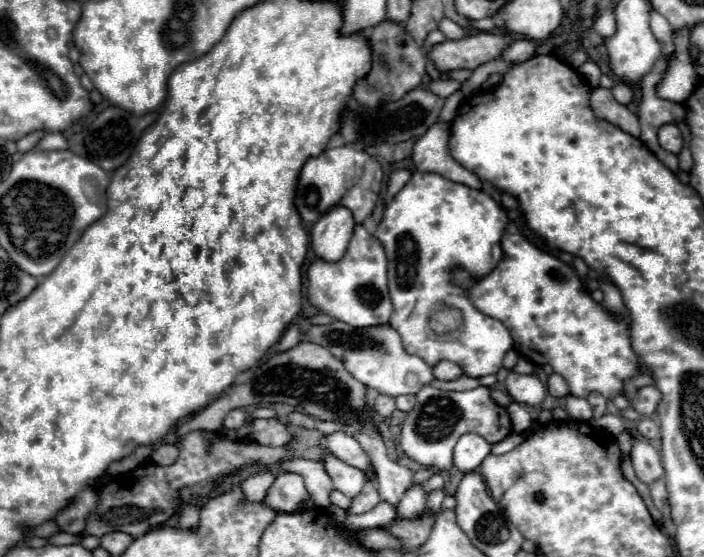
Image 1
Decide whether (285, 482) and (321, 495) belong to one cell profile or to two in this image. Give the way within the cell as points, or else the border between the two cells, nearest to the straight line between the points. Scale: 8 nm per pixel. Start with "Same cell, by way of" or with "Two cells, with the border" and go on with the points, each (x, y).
Two cells, with the border (281, 472), (292, 472), (301, 475), (304, 478), (304, 483), (306, 489), (308, 490), (308, 493), (310, 494), (311, 500)

